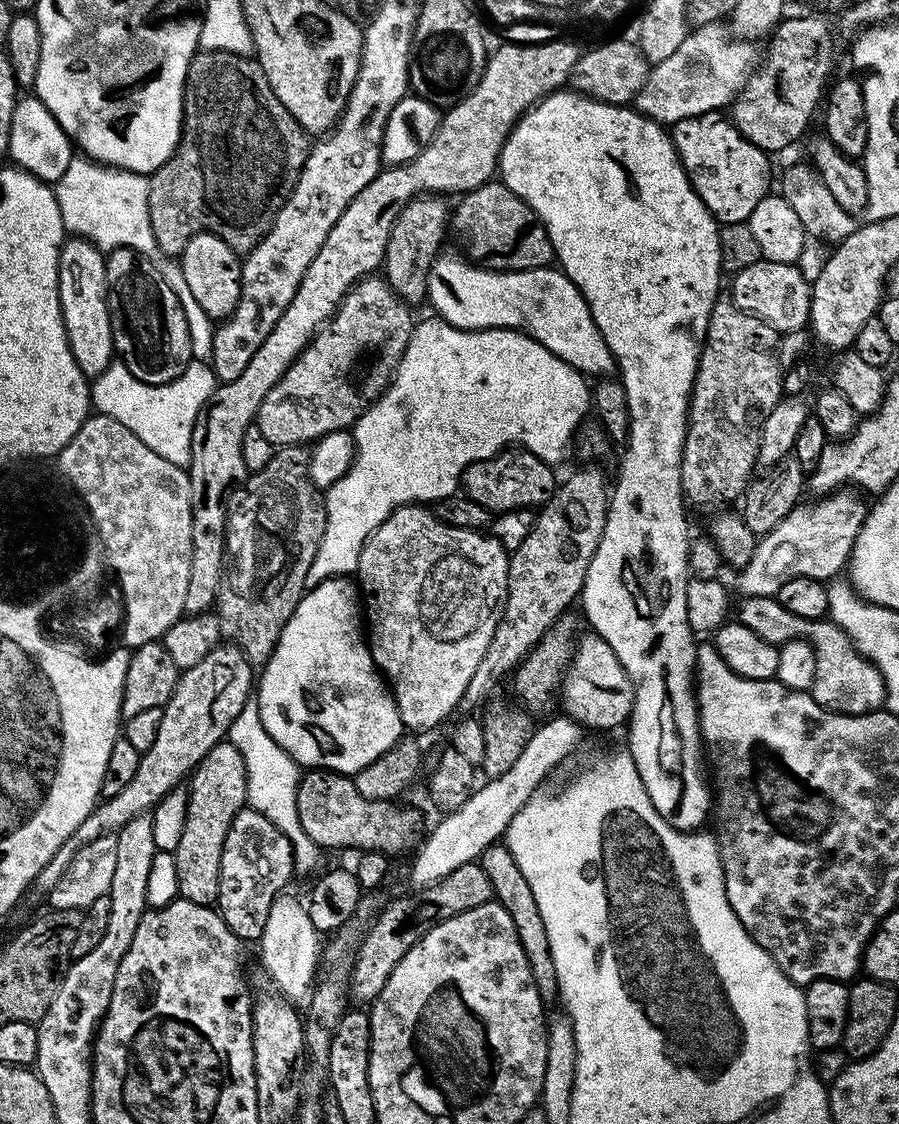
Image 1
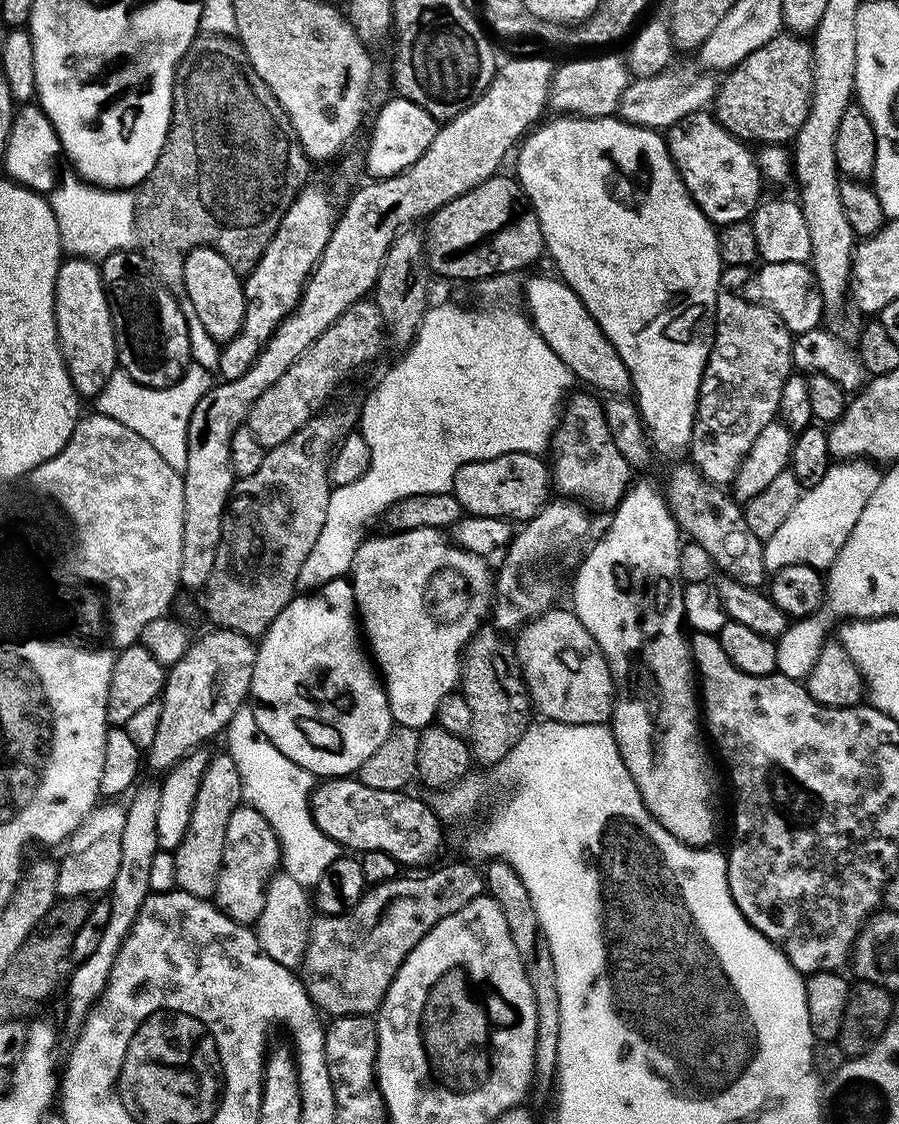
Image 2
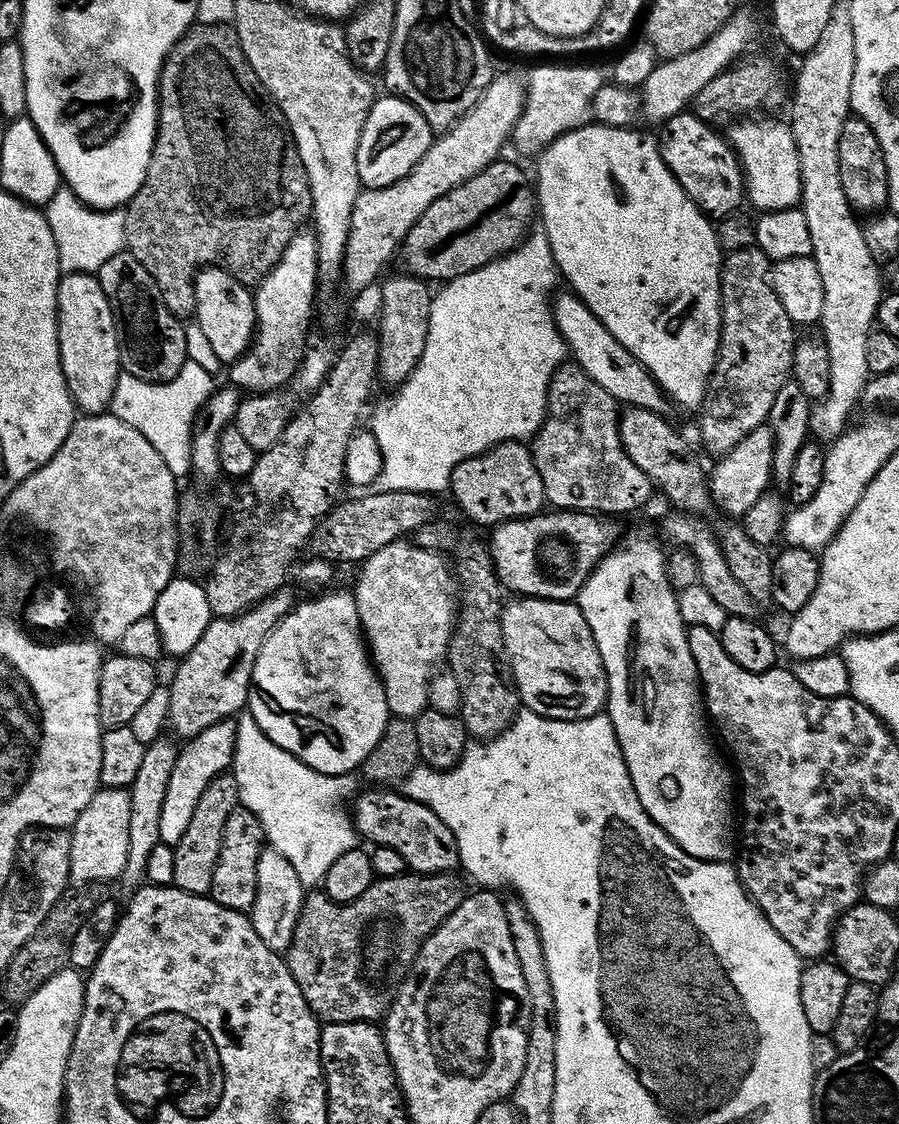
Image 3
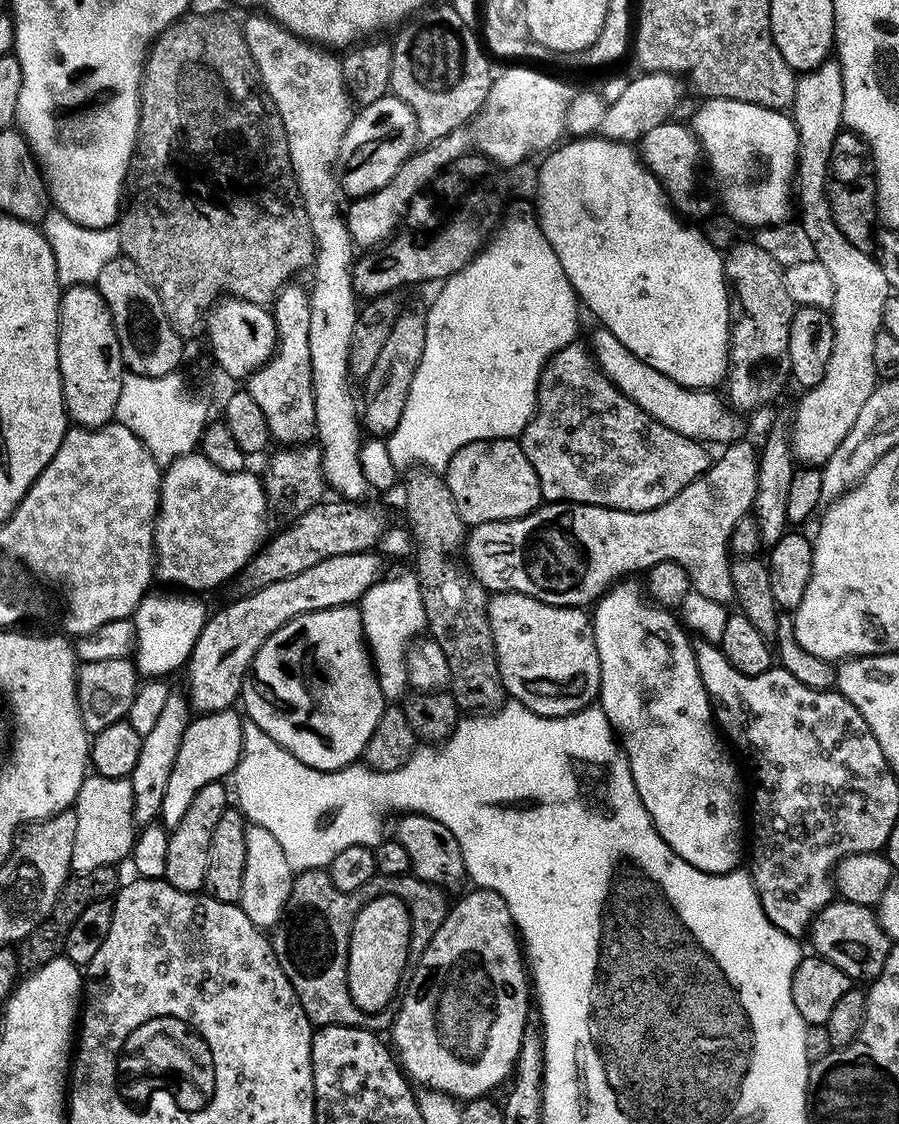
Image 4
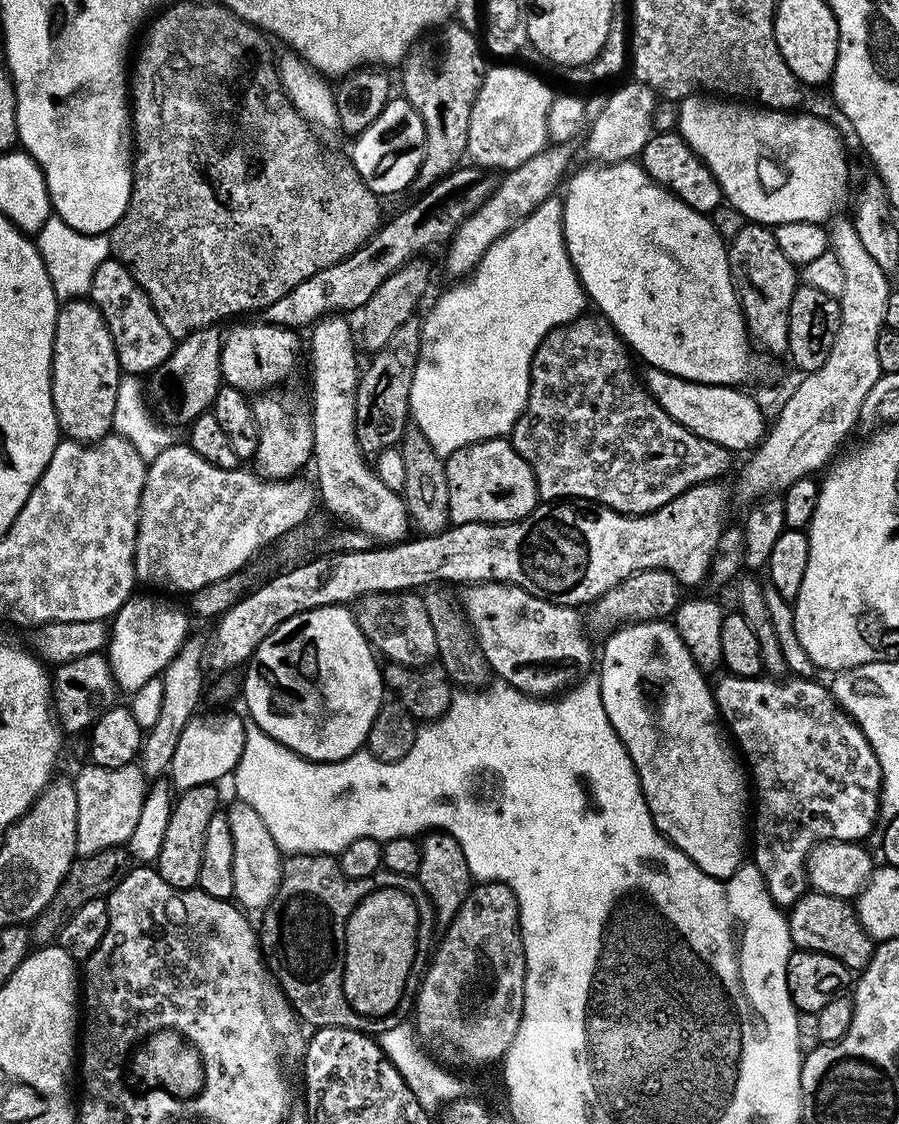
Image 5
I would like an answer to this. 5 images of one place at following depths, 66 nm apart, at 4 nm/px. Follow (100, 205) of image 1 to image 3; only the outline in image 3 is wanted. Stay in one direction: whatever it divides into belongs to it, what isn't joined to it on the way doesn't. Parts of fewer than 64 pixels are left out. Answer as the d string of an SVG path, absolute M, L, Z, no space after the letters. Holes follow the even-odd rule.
M61 186L54 194L54 198L50 198L50 202L43 205L42 211L54 234L60 267L64 272L99 273L102 262L125 251L126 216L123 211L89 208L67 186Z

